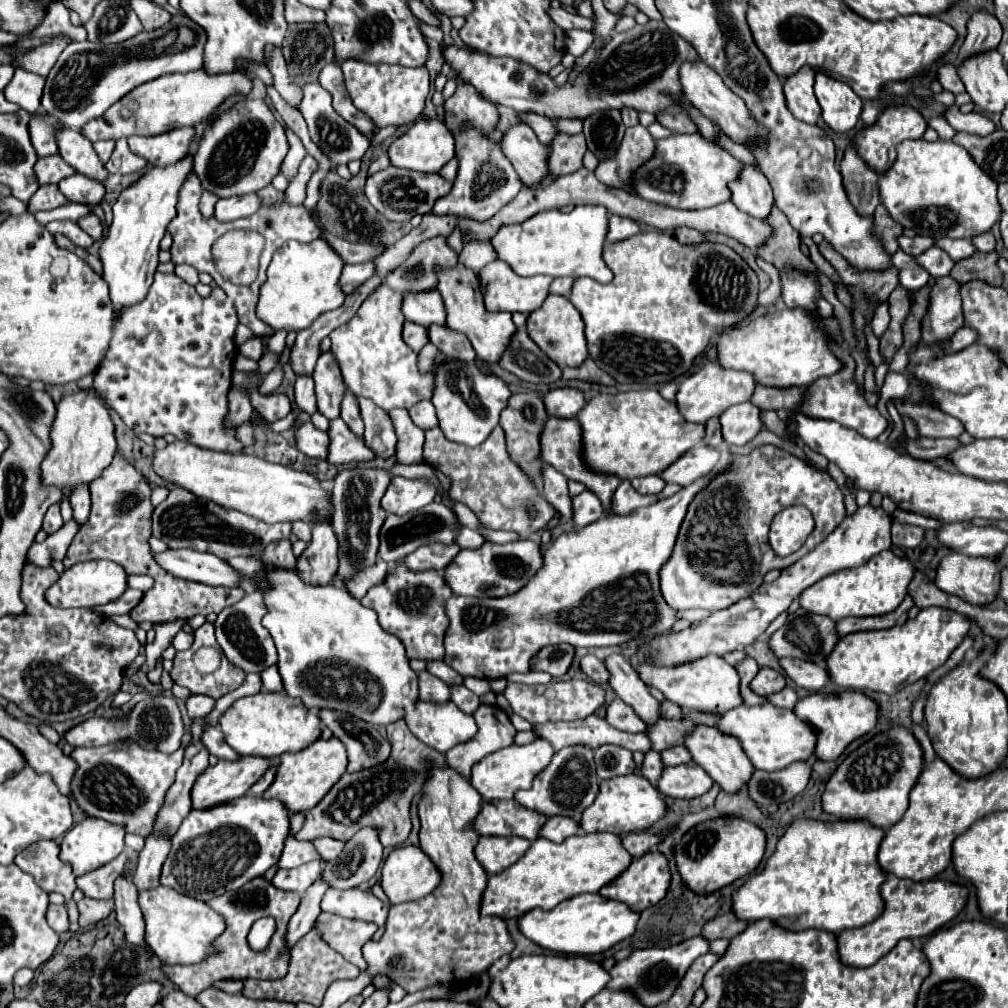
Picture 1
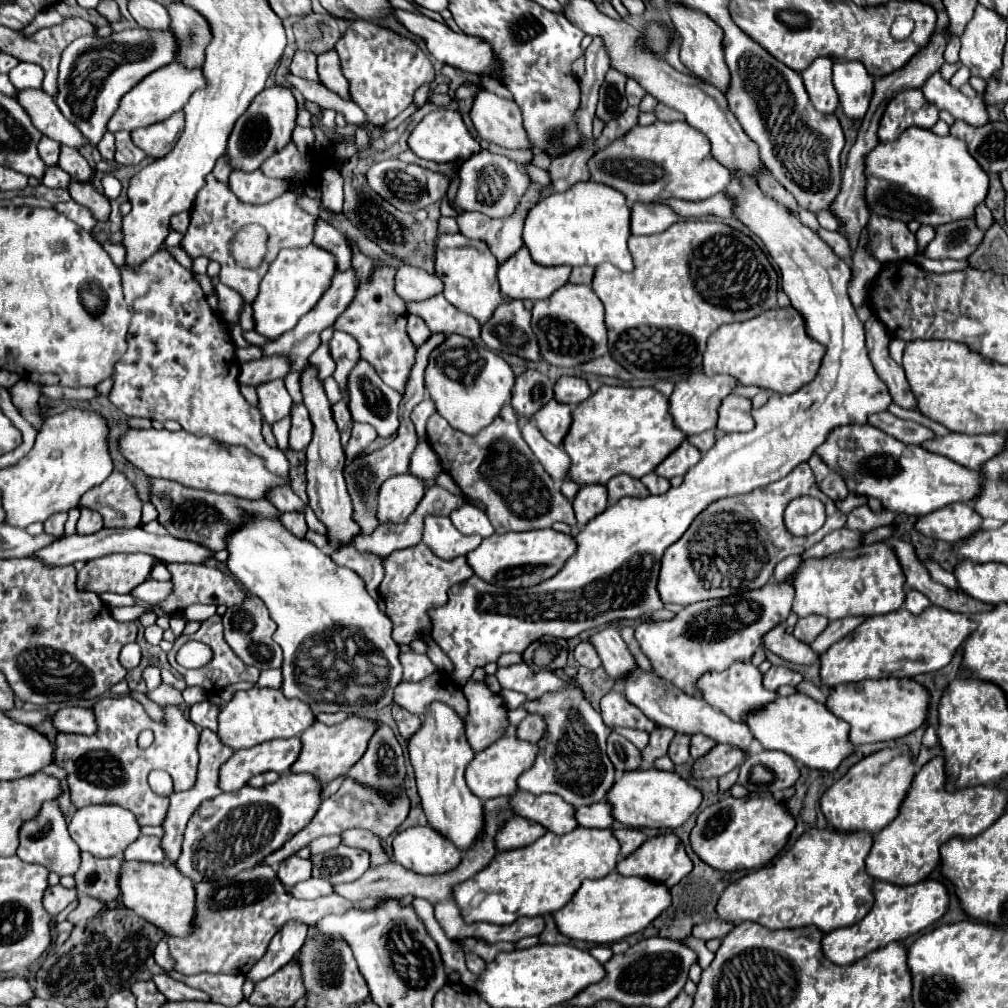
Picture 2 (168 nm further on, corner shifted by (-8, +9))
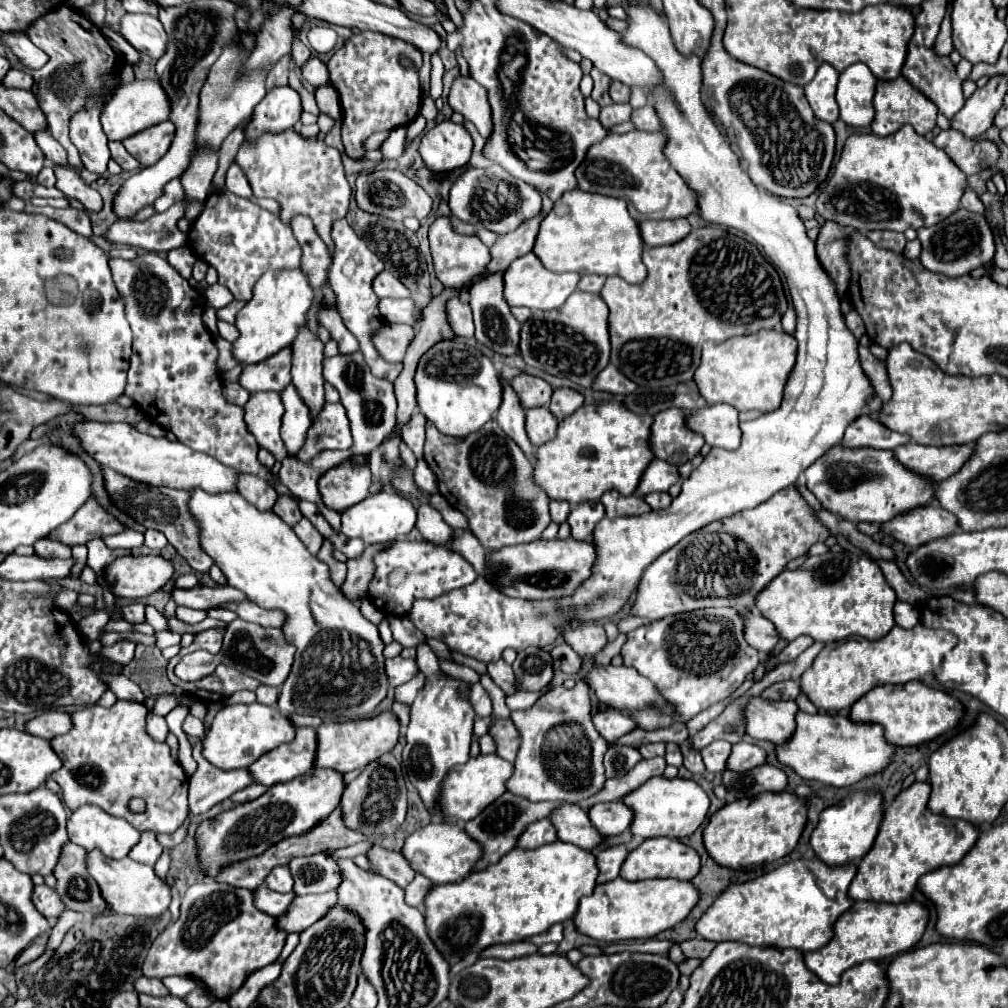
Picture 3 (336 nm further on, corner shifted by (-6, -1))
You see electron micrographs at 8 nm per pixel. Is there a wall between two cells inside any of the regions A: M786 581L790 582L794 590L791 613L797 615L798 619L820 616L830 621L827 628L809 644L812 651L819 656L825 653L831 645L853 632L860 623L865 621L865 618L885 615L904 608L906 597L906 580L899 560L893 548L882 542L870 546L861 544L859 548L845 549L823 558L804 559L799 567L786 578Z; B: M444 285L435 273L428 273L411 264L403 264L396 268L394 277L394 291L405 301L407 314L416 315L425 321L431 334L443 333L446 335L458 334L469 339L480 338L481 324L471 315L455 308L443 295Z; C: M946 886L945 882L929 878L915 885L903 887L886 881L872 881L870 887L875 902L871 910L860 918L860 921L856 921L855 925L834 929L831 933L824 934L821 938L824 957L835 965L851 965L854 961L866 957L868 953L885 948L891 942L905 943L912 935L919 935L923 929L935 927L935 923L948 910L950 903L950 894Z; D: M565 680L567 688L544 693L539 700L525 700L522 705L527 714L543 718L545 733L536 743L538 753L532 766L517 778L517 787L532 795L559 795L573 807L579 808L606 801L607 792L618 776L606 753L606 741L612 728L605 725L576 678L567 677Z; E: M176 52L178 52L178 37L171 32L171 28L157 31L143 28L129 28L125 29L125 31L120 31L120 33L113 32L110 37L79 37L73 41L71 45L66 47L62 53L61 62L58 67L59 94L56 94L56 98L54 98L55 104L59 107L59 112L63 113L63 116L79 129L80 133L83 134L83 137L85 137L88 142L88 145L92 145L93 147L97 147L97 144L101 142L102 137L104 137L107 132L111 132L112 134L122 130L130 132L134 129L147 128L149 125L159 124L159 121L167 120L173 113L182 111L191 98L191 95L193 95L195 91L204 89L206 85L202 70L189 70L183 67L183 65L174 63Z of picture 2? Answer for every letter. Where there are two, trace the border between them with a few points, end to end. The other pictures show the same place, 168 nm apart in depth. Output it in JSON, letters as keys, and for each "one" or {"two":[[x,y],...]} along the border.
{"A":{"two":[[865,617],[844,616],[841,619],[830,622]]},"B":{"two":[[442,292],[423,300],[406,302]]},"C":"one","D":"one","E":{"two":[[173,62],[149,72],[118,101],[117,107],[107,121],[108,131]]}}

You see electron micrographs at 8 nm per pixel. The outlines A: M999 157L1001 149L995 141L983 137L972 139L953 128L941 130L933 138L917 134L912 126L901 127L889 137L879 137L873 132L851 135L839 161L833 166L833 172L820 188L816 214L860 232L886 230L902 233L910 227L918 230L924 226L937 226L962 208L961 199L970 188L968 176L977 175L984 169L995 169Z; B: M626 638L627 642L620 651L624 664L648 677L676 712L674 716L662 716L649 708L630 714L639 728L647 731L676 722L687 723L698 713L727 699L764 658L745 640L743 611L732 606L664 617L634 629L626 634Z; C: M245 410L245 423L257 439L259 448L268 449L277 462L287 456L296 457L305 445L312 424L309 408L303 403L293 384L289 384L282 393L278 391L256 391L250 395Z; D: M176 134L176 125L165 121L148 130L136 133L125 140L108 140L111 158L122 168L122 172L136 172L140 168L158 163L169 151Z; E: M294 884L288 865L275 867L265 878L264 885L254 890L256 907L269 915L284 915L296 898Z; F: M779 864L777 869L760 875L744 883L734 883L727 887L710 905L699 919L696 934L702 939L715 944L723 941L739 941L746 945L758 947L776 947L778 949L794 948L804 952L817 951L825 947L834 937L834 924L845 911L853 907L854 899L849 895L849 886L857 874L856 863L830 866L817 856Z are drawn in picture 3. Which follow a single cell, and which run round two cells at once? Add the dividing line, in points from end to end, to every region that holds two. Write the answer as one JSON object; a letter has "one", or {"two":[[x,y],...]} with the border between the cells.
{"A":{"two":[[932,138],[948,157],[968,175]]},"B":"one","C":{"two":[[281,393],[280,398],[284,406],[284,412],[281,417],[279,434],[288,455]]},"D":{"two":[[122,142],[124,148],[141,167]]},"E":{"two":[[264,884],[276,892],[292,892]]},"F":"one"}

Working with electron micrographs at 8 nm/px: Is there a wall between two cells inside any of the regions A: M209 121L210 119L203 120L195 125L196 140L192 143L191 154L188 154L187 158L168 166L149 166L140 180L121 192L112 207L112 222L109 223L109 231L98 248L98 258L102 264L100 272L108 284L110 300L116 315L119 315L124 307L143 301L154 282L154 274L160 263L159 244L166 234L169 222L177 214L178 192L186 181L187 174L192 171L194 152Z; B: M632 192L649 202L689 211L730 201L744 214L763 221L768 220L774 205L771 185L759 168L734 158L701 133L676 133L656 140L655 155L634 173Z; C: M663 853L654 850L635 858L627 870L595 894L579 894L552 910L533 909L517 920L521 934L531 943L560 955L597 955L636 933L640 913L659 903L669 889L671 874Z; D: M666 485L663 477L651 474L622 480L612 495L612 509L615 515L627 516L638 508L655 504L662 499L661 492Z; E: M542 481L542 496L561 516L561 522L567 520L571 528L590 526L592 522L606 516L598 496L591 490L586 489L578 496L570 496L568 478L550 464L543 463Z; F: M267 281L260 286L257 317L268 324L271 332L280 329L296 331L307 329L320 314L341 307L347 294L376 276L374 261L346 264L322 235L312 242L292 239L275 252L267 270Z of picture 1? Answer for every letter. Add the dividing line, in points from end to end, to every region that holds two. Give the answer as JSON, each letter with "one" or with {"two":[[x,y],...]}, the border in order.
{"A":"one","B":{"two":[[744,164],[738,177],[728,185],[731,194],[730,200]]},"C":{"two":[[597,893],[608,899],[622,901],[632,910],[639,913]]},"D":{"two":[[630,481],[641,493],[660,493]]},"E":{"two":[[572,497],[572,520],[570,524]]},"F":{"two":[[346,264],[338,277],[339,287],[345,295]]}}

